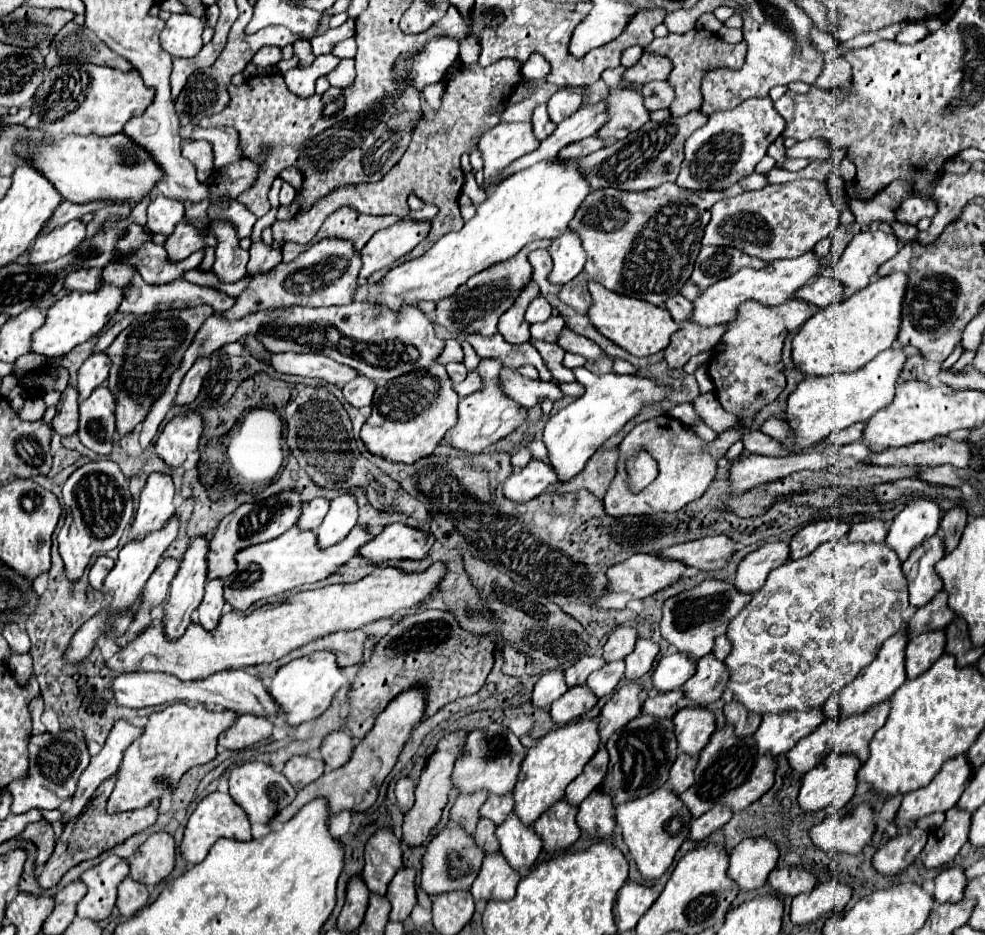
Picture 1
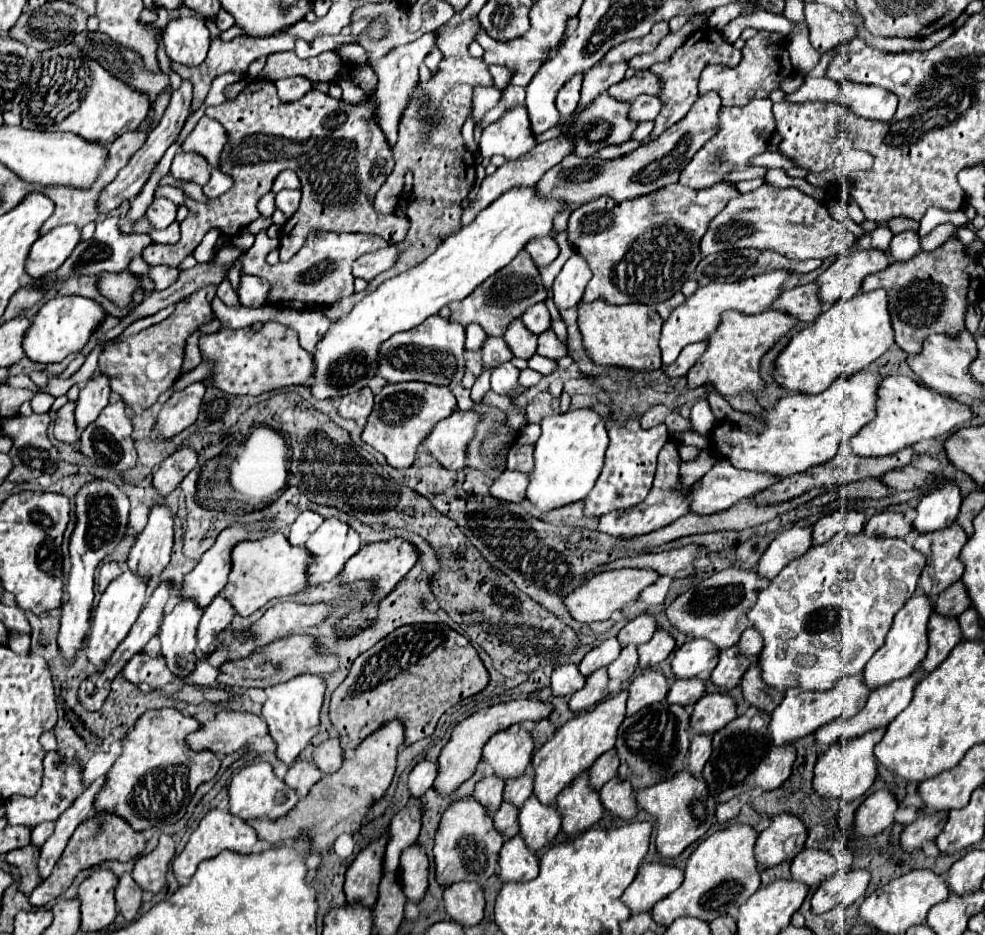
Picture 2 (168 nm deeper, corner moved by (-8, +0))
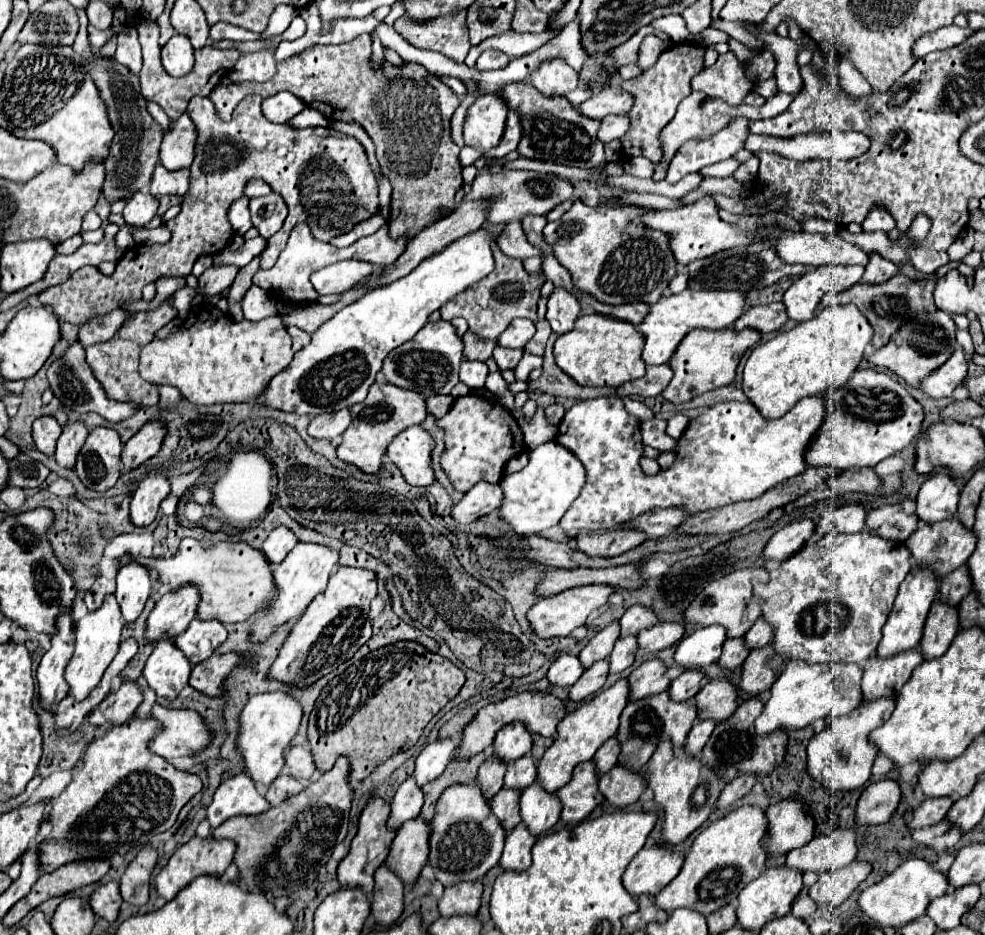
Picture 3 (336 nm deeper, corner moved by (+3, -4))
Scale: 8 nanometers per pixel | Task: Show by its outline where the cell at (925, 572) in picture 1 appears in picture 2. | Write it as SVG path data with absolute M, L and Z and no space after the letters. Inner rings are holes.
M958 524L948 526L946 530L916 536L914 548L930 558L918 580L918 586L924 590L924 594L936 598L942 590L960 580L960 576L964 574L960 550L966 540L968 536Z

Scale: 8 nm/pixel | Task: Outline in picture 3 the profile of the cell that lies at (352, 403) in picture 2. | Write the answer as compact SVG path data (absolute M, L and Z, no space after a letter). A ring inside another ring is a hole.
M337 410L335 414L319 414L309 424L309 434L313 438L337 440L351 424L351 410Z

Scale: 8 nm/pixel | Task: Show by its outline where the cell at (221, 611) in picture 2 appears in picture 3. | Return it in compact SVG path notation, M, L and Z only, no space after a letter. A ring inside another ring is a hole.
M195 618L185 632L181 632L175 638L175 644L181 648L181 652L189 658L191 666L207 660L215 648L225 642L227 630L221 622L215 620L201 620Z

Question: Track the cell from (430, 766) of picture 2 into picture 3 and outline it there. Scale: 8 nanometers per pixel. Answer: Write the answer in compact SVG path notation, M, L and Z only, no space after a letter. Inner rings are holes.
M451 738L427 744L415 760L415 772L413 772L415 782L419 786L425 786L427 782L441 776L445 766L451 762L455 748L457 748L457 744Z

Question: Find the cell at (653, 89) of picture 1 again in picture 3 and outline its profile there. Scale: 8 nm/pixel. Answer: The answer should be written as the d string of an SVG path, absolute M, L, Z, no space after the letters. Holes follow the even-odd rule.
M611 114L601 120L601 128L597 136L601 142L611 142L615 138L621 138L627 132L627 126L631 126L627 114Z

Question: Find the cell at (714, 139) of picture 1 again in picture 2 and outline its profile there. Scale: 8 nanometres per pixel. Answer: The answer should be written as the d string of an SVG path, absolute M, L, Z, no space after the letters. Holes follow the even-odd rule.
M764 98L764 100L754 100L750 104L746 104L744 108L722 108L720 114L720 132L712 138L712 142L706 142L696 156L692 158L692 162L682 170L680 174L680 184L690 186L690 188L710 188L718 182L722 182L724 174L728 174L730 170L738 168L744 170L748 168L748 160L752 156L758 156L762 152L766 152L766 144L774 134L774 116L772 116L772 100Z

